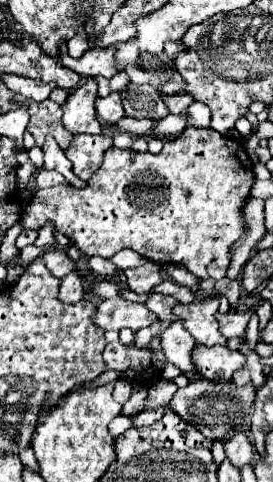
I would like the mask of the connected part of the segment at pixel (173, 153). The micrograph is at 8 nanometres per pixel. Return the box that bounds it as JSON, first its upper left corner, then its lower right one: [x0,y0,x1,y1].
[16,128,254,280]

